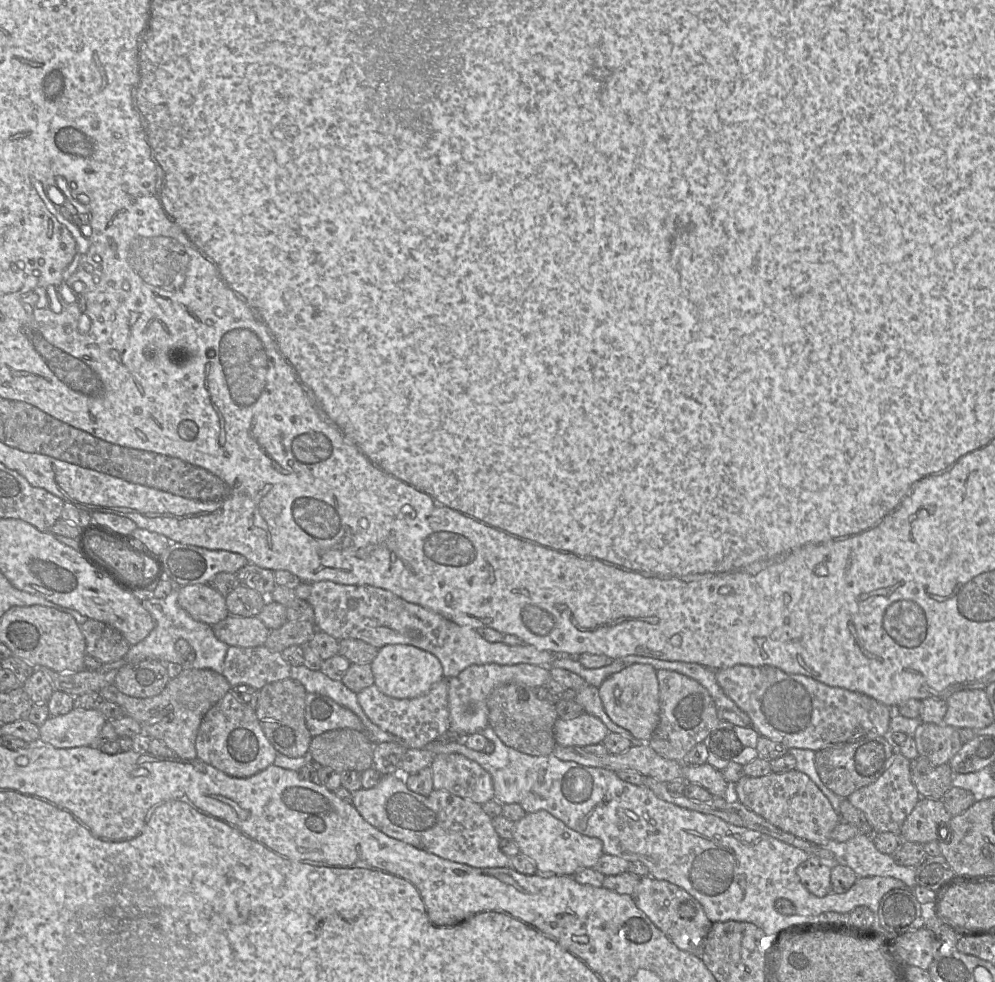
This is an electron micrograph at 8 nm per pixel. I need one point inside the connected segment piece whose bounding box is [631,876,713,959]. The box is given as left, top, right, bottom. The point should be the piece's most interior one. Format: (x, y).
(681, 918)

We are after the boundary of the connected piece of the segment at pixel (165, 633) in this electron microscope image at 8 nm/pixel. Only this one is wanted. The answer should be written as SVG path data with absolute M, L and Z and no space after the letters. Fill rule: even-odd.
M174 588L165 598L152 597L142 601L142 605L154 619L154 628L144 640L132 645L122 659L125 659L127 663L131 661L155 659L164 664L176 663L183 665L183 669L210 669L222 674L224 660L229 646L215 636L212 626L193 619L179 606L178 588ZM179 639L186 640L193 649L195 658L192 663L185 661L185 659L176 652L175 643Z

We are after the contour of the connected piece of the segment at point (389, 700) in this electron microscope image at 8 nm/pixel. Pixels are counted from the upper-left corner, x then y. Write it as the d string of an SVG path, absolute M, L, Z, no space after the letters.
M443 678L424 695L397 699L383 694L375 684L357 693L357 700L370 721L394 736L406 749L423 749L449 730L448 681Z

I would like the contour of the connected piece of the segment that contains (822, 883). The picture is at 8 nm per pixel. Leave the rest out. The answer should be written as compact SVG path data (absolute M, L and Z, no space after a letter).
M815 855L801 863L796 873L801 884L813 895L824 897L831 893L831 867L832 863L823 861Z

